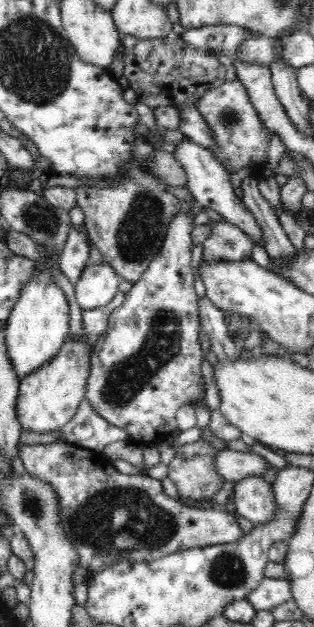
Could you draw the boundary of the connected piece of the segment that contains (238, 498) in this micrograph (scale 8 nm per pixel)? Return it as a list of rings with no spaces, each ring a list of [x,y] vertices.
[[[261,475],[245,477],[234,485],[233,501],[237,513],[253,524],[269,523],[275,519],[275,492],[271,483]]]

